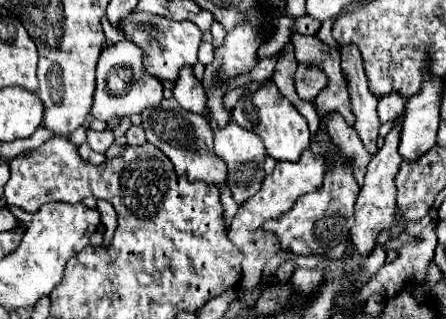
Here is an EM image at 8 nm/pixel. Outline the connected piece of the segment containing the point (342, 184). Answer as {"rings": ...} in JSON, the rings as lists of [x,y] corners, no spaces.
{"rings":[[[322,125],[318,131],[318,143],[312,143],[310,149],[316,155],[322,155],[326,159],[324,147],[328,147],[332,151],[334,161],[336,161],[336,169],[326,171],[326,177],[324,177],[320,191],[314,191],[314,193],[300,197],[300,201],[296,201],[296,205],[288,213],[282,213],[278,219],[270,219],[264,223],[264,231],[270,231],[278,237],[282,251],[288,251],[294,255],[306,253],[306,255],[326,257],[338,243],[348,239],[348,233],[354,225],[354,203],[356,203],[356,195],[358,195],[360,187],[358,187],[356,179],[352,177],[352,169],[344,167],[342,159],[332,149],[332,143],[330,143],[328,135],[324,133],[324,125]]]}

